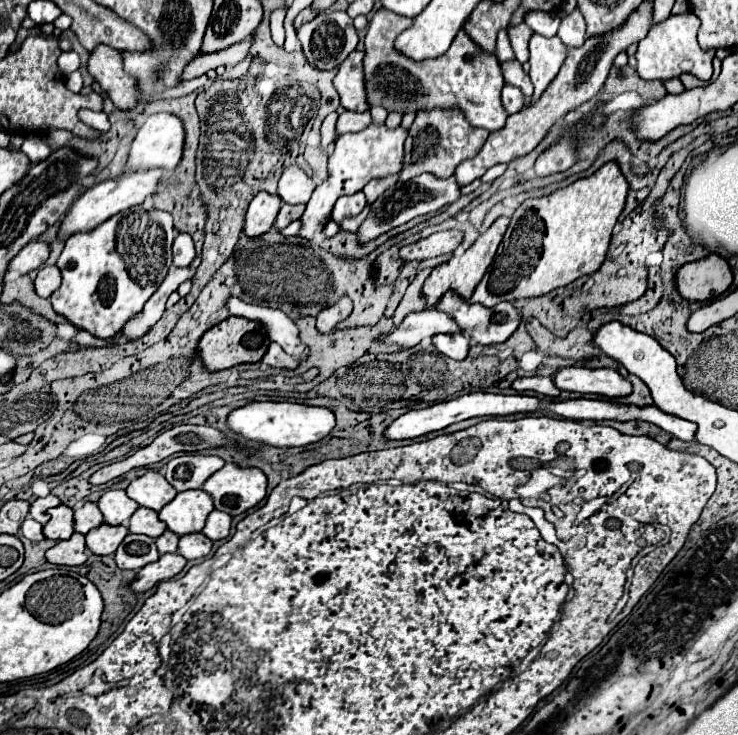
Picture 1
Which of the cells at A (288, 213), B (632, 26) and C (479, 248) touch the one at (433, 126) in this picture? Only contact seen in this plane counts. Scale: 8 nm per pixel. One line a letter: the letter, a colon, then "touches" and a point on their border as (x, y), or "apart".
A: apart
B: touches (473, 156)
C: apart

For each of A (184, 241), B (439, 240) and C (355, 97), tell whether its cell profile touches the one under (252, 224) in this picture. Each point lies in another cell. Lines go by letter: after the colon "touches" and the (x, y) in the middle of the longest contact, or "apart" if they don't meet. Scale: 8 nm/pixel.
A: apart
B: apart
C: apart

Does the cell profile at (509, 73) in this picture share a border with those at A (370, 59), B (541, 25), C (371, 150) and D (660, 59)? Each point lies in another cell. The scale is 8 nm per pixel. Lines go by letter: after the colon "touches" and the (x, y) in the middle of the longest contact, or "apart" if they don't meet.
A: touches (502, 74)
B: apart
C: apart
D: apart

